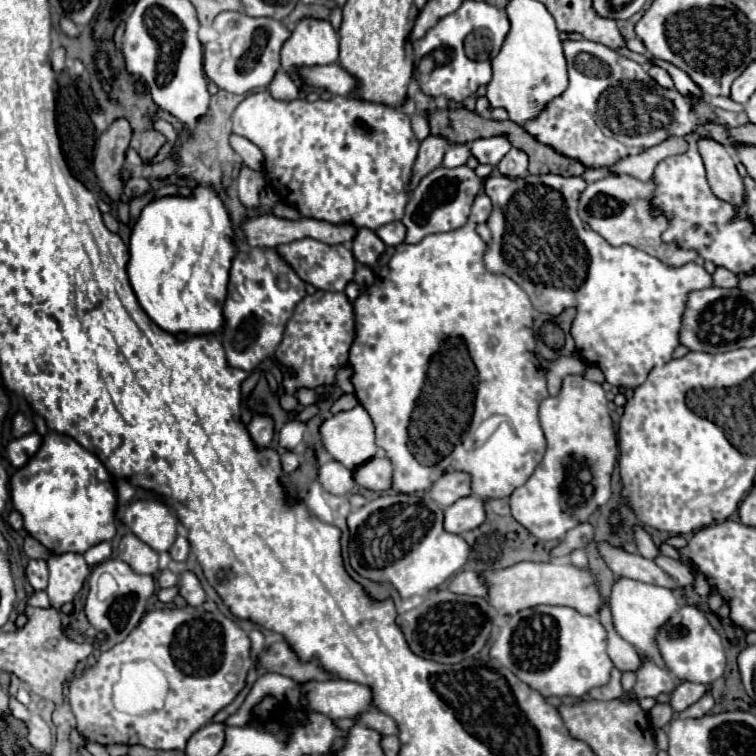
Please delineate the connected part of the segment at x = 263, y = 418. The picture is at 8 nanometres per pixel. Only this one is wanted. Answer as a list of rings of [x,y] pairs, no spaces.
[[[254,415],[248,423],[248,431],[258,447],[268,447],[274,437],[274,421],[270,415]]]

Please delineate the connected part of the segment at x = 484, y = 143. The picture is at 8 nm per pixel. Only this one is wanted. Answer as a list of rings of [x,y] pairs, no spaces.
[[[488,137],[488,139],[476,139],[472,141],[472,155],[478,159],[478,163],[488,163],[496,167],[500,159],[510,151],[510,143],[504,137]]]

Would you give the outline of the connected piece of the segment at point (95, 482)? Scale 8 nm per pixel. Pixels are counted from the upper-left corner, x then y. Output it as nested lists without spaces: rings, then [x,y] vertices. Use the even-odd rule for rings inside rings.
[[[50,431],[42,437],[42,445],[34,457],[10,477],[10,499],[14,509],[22,515],[24,529],[40,541],[54,555],[80,553],[84,555],[90,547],[104,541],[112,541],[116,535],[116,481],[90,451],[82,449],[72,437]]]

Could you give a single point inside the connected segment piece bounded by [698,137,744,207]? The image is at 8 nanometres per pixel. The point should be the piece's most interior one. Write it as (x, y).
(726, 183)

